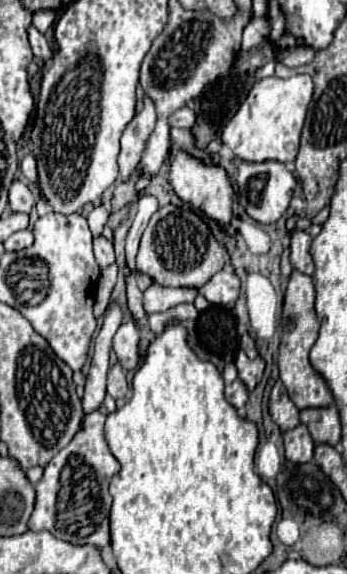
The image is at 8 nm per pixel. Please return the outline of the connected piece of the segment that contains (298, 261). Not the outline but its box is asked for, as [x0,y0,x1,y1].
[290,232,314,276]

